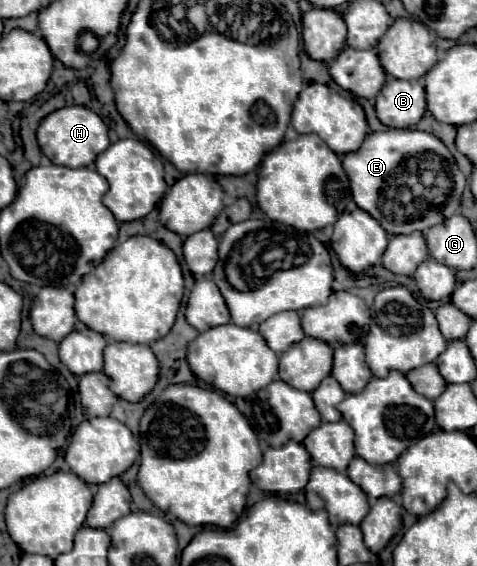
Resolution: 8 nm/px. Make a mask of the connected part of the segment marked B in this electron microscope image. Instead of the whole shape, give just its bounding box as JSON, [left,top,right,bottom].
[375,79,425,127]

